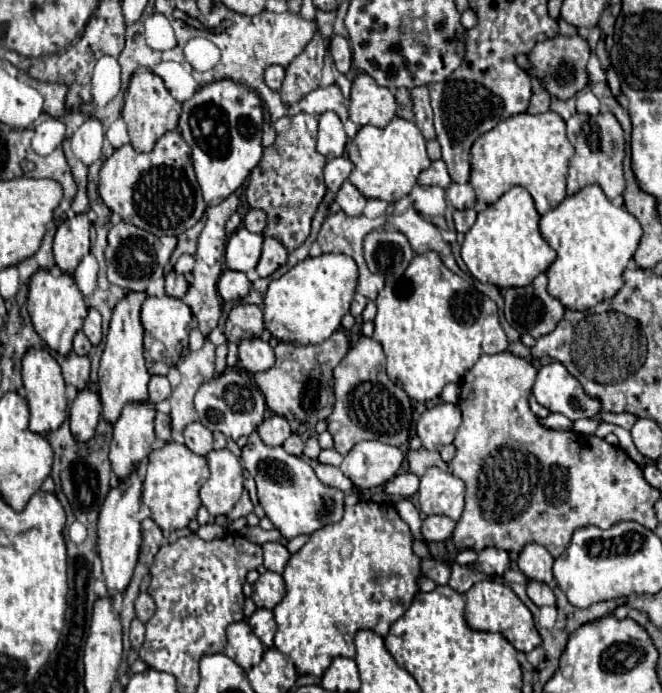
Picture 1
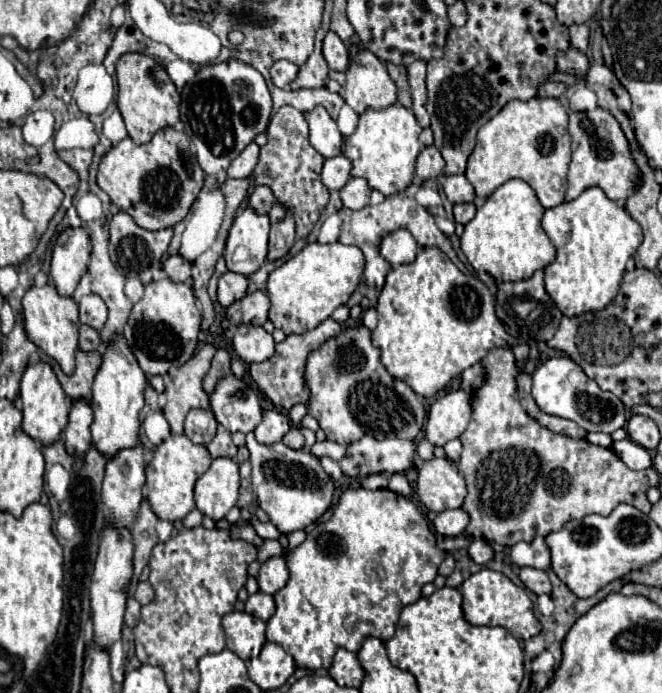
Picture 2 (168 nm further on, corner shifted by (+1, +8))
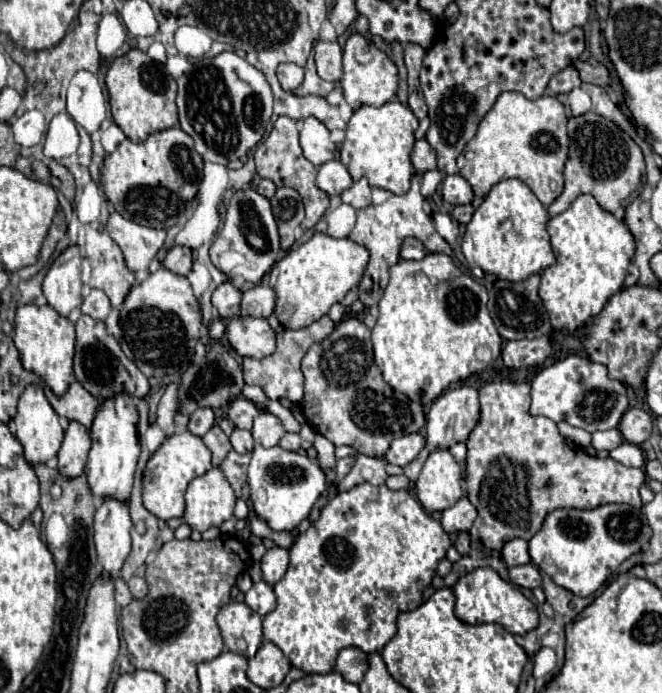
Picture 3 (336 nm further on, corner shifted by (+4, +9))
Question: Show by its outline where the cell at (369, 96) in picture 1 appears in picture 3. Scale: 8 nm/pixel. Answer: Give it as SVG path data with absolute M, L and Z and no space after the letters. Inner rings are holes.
M354 33L344 47L344 75L340 79L340 85L342 85L344 99L352 109L358 109L362 105L380 107L396 99L398 71L396 71L396 65L380 49L368 43L362 35Z

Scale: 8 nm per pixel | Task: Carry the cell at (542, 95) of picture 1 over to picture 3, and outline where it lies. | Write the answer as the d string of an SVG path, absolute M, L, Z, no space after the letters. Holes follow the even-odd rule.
M566 67L562 69L560 73L556 73L550 83L548 83L548 93L552 95L560 95L560 93L568 93L572 91L574 87L580 87L580 77L578 77L578 71L574 67Z

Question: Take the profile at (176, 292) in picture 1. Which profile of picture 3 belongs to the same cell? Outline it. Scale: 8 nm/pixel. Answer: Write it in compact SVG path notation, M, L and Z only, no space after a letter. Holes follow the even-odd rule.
M174 245L164 263L162 263L168 271L176 273L176 275L186 275L190 269L192 269L192 251L188 247L180 247L180 245Z

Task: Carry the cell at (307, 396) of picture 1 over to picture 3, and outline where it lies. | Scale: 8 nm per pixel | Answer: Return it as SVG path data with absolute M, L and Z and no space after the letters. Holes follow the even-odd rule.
M324 315L322 319L318 319L316 323L312 323L310 327L304 327L304 329L296 329L296 331L284 329L282 333L278 333L276 351L270 357L264 357L264 359L246 357L244 359L244 381L262 387L264 393L270 399L278 401L278 399L286 397L292 403L300 403L302 397L304 397L304 377L302 377L302 371L300 371L300 361L302 361L302 357L304 357L304 353L308 351L310 345L320 343L332 331L334 331L334 323L328 315Z

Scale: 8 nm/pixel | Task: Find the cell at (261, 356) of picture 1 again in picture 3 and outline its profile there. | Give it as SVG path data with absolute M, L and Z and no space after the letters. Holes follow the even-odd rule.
M232 317L226 325L226 337L230 345L242 357L262 359L274 353L276 333L266 319L256 317Z

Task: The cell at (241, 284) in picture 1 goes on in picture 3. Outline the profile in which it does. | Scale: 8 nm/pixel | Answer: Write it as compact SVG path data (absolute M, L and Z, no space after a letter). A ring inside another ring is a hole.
M224 281L220 287L214 289L212 303L216 305L222 319L232 319L240 311L240 297L242 297L240 289L232 285L232 281Z

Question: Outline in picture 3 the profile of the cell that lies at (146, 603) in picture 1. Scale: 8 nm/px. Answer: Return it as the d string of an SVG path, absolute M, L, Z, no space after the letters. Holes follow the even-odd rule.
M132 577L132 579L128 581L128 585L130 585L130 591L132 591L132 597L134 597L134 599L144 599L144 597L146 597L148 585L146 585L146 581L144 581L142 577Z

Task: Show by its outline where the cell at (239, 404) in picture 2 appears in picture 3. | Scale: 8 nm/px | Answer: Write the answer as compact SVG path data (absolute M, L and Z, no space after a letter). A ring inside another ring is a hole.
M236 397L228 403L228 419L238 427L238 429L252 429L252 419L258 415L258 409L256 405L246 399L246 397Z

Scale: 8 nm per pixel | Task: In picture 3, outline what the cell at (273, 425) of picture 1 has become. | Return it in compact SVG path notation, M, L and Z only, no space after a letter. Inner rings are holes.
M262 411L256 419L254 419L254 427L252 427L252 437L256 443L260 443L262 447L274 447L278 445L278 441L284 435L284 427L280 423L278 417L274 417L268 411Z

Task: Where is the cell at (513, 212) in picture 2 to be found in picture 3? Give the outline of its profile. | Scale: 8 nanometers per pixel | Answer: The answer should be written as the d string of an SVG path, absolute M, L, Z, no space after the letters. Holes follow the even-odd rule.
M506 179L492 187L482 205L474 211L462 239L462 253L470 267L480 267L506 281L524 281L556 263L546 233L548 211L520 179Z

